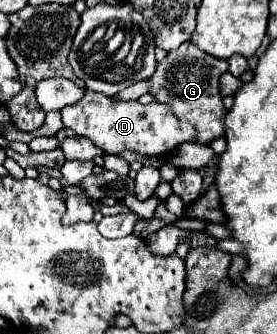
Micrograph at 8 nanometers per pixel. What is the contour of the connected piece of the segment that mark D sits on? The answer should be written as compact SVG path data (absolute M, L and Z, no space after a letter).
M87 91L79 103L63 109L61 115L63 115L63 125L67 129L91 139L105 153L115 153L115 155L129 149L141 155L165 157L171 151L175 151L181 143L195 141L195 129L187 121L179 121L171 113L171 109L159 103L141 105L137 101L113 101L111 97Z

